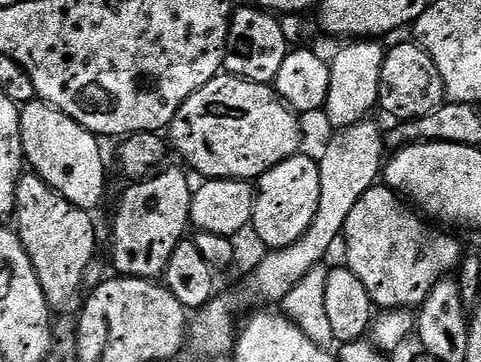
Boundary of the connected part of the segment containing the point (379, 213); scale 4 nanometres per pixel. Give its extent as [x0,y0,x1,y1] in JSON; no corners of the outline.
[342,183,465,311]

